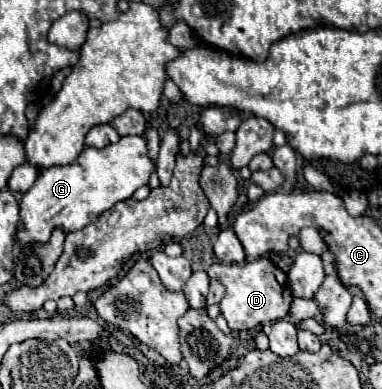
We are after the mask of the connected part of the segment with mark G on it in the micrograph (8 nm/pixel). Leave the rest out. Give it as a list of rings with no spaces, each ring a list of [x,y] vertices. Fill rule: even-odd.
[[[126,135],[104,149],[86,147],[74,163],[44,169],[32,189],[24,193],[16,239],[24,245],[46,243],[56,227],[64,227],[66,233],[86,227],[118,201],[130,199],[138,187],[148,183],[154,169],[156,163],[148,157],[148,145],[142,135]]]

